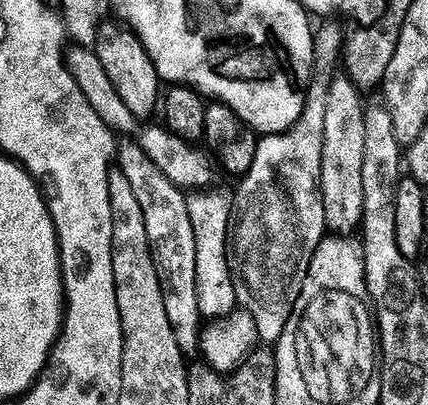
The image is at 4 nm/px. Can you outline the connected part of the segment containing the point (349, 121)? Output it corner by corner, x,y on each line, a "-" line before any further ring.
336,77
328,91
325,121
325,149
322,153
320,191
324,194
322,216
327,230
340,237
348,237
361,230
364,221
362,193
362,161
366,158
365,96
347,77

